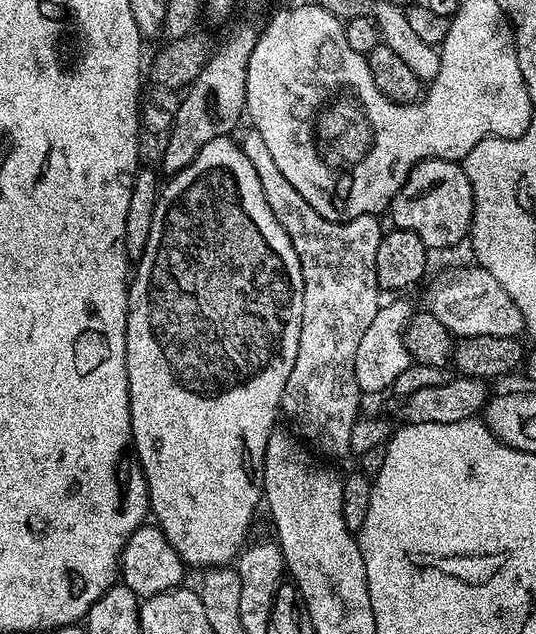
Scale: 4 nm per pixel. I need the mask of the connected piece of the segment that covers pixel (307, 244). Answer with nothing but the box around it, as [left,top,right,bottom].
[239,128,381,458]

